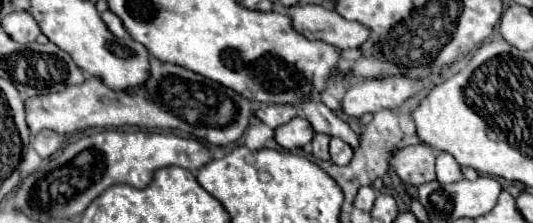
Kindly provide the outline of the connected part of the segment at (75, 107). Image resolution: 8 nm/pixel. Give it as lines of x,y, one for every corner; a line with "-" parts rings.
149,57
149,65
149,79
141,87
133,87
129,91
113,91
99,77
87,77
81,85
69,85
59,93
27,99
25,109
31,133
37,135
41,129
53,129
67,135
83,131
85,127
139,125
151,129
179,129
207,141
209,145
235,143
243,135
249,125
249,117
253,115
251,101
179,65
163,63
155,57

